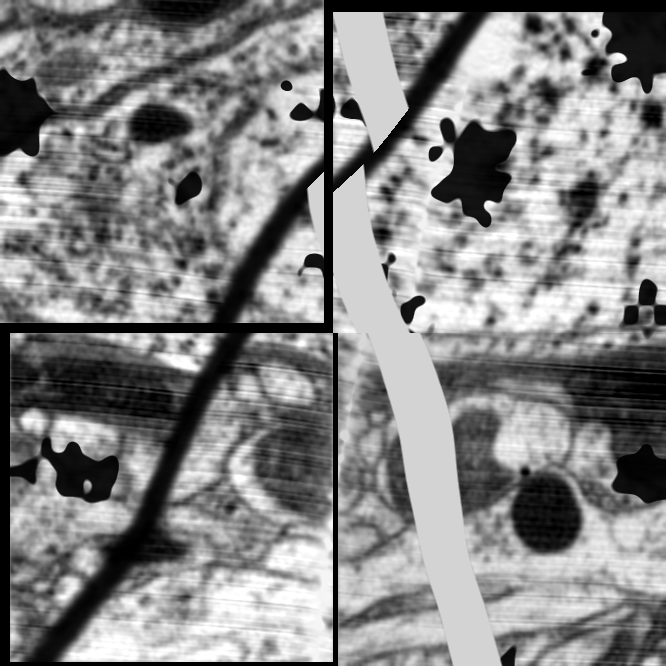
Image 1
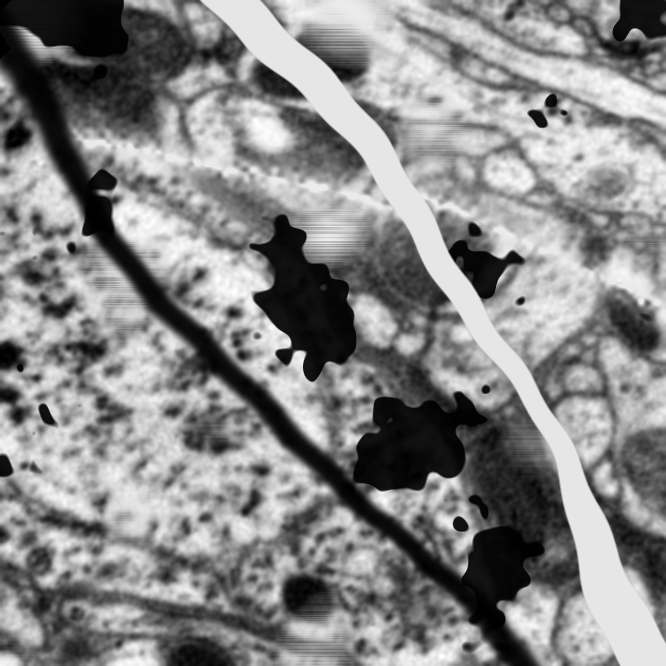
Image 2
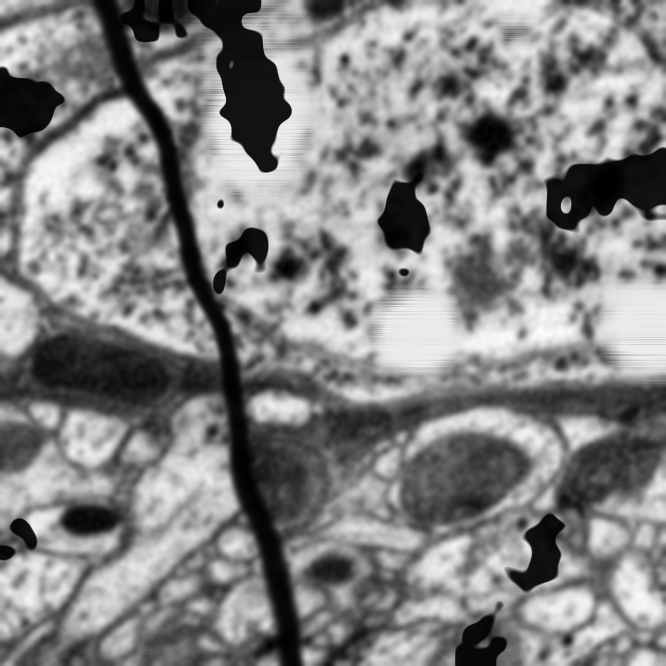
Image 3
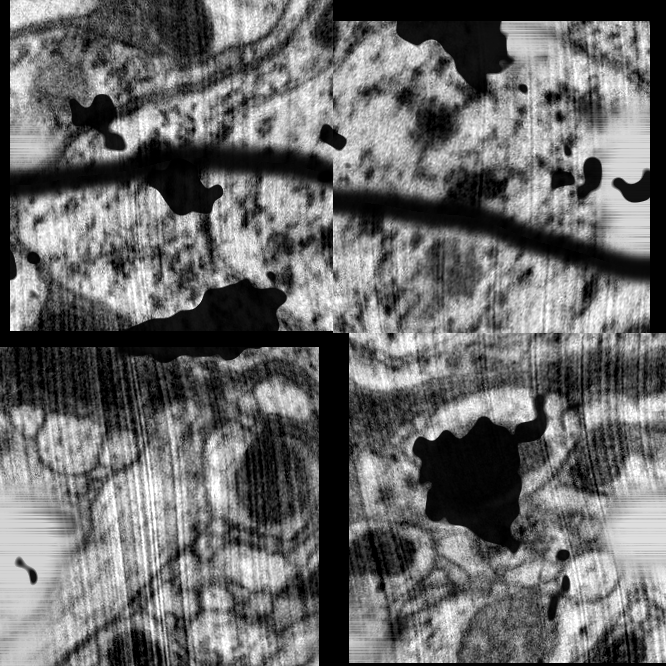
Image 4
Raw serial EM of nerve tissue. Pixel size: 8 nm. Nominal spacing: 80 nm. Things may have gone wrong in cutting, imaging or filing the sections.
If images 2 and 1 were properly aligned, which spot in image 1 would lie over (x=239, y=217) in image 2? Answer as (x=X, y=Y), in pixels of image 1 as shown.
(x=485, y=359)

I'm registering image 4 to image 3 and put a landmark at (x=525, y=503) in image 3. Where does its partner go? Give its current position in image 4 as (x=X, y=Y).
(x=542, y=484)

